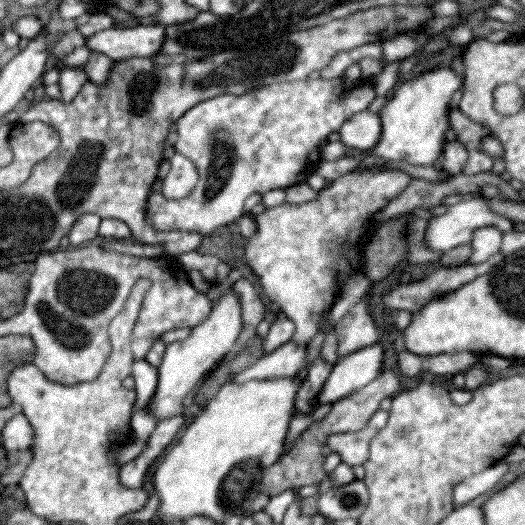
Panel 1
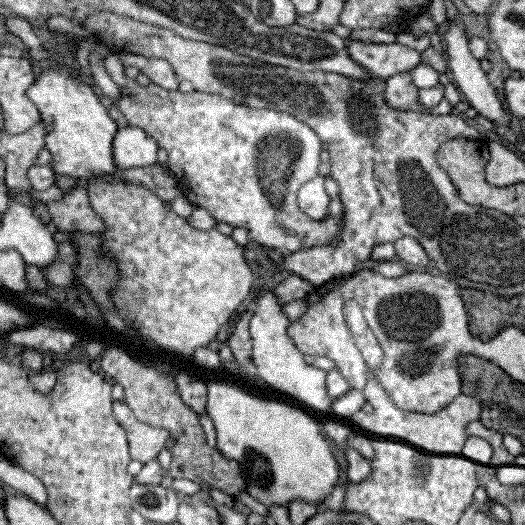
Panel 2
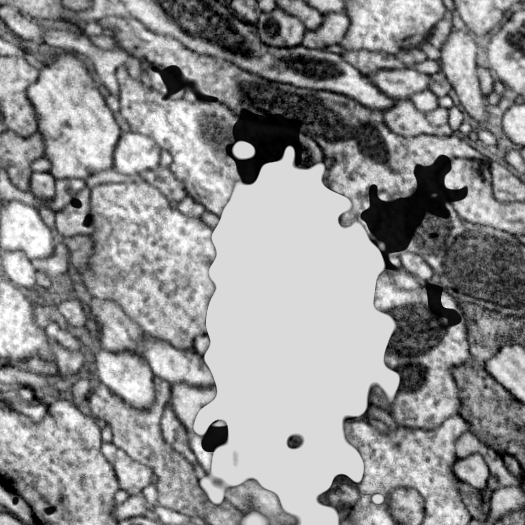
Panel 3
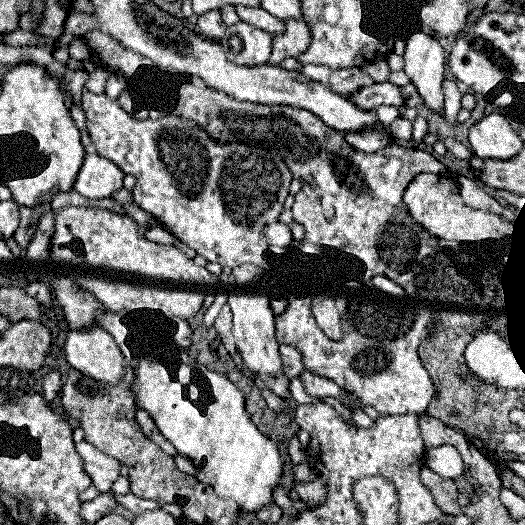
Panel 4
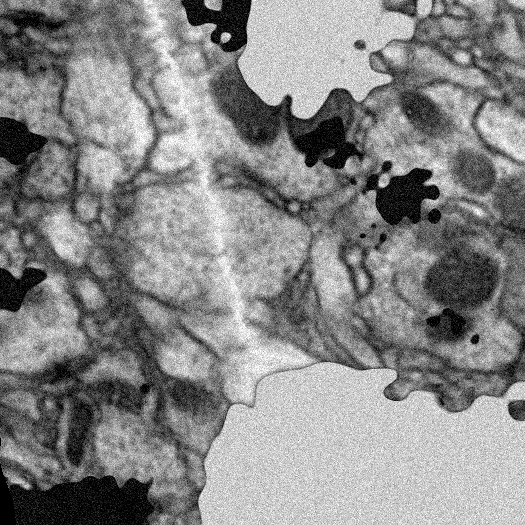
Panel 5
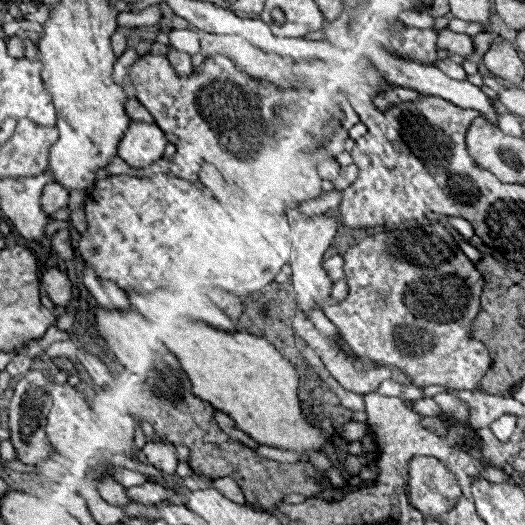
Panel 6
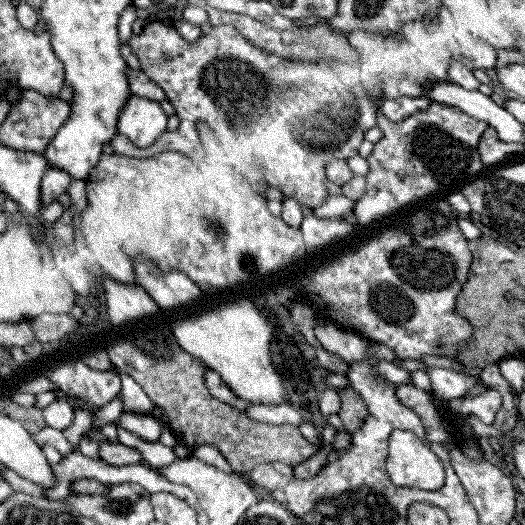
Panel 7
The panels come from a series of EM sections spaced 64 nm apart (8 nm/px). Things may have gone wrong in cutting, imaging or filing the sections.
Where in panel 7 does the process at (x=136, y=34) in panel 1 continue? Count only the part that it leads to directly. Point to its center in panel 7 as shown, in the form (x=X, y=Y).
(x=483, y=57)

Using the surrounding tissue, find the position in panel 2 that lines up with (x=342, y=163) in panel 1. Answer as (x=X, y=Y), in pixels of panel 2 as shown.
(x=154, y=183)

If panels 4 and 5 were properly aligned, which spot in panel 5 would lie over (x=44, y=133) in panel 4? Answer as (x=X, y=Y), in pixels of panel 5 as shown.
(x=116, y=117)

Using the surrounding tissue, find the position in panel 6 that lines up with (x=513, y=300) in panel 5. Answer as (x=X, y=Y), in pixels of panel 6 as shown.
(x=488, y=318)

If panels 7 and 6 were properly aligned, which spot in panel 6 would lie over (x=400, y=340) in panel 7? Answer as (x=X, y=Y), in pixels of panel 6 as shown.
(x=414, y=374)

